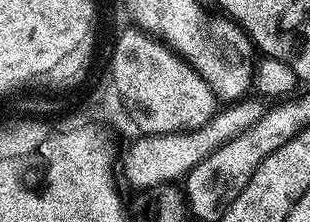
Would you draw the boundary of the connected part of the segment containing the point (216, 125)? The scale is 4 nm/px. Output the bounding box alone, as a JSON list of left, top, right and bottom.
[128,99,265,191]

